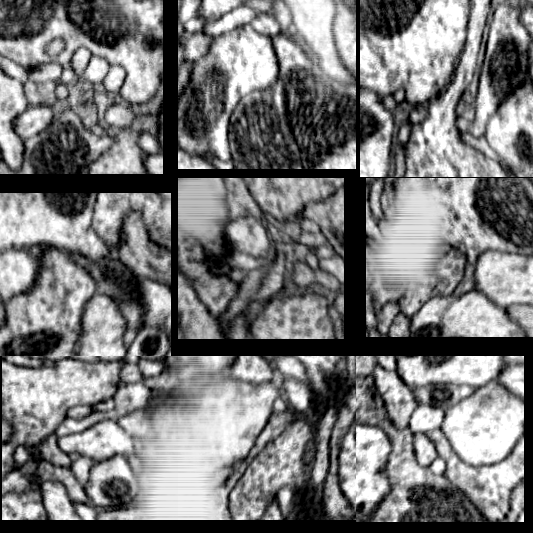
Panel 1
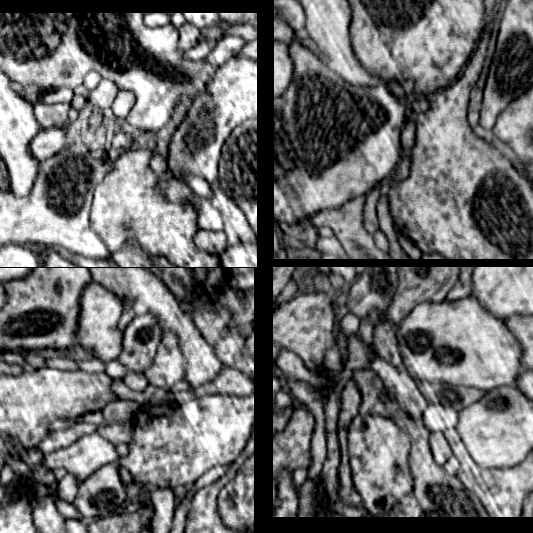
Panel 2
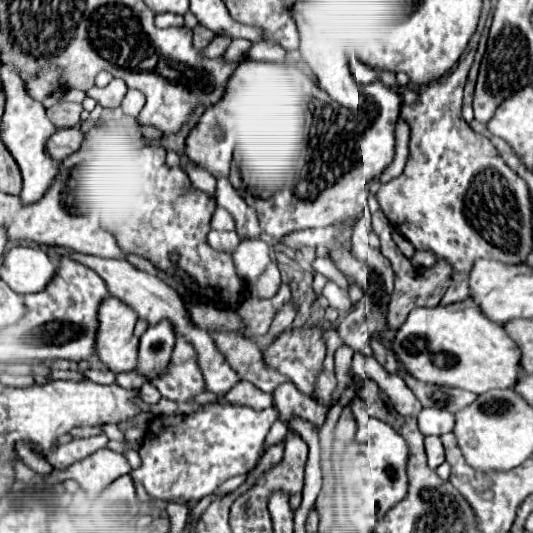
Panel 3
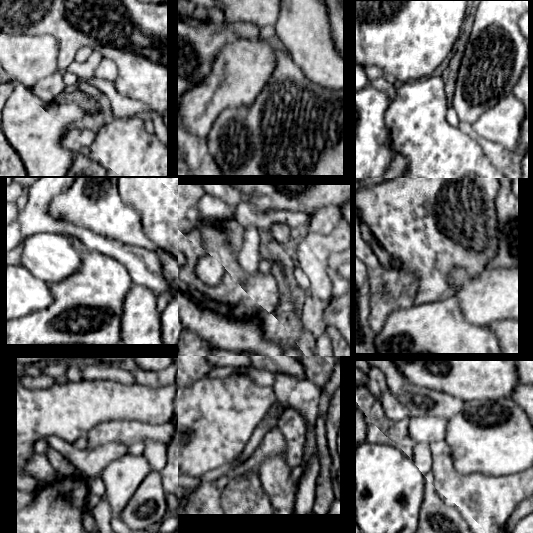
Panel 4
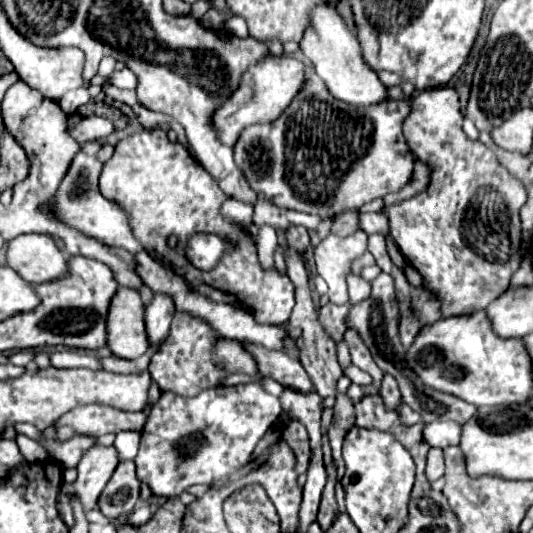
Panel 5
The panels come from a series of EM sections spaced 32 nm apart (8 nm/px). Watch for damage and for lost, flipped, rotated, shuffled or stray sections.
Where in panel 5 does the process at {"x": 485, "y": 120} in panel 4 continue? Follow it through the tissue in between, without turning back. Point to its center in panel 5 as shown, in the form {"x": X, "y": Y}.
{"x": 517, "y": 135}

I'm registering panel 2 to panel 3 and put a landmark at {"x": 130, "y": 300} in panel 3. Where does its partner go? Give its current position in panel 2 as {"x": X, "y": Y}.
{"x": 117, "y": 288}

